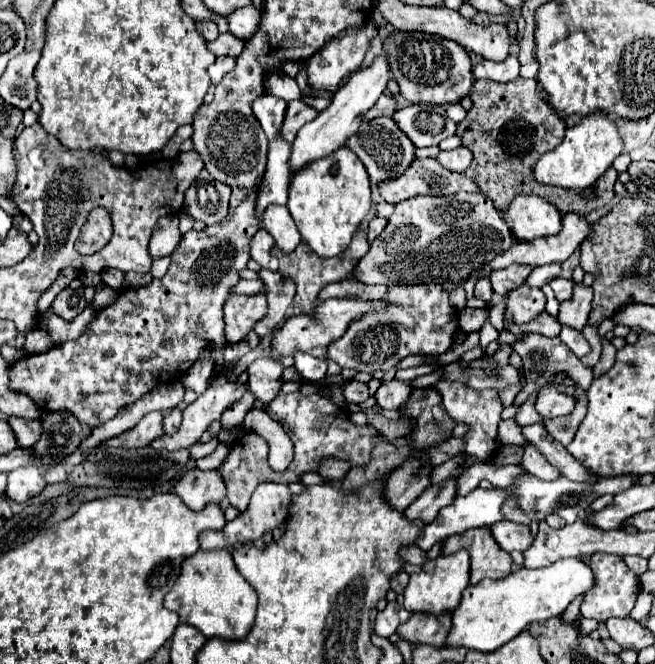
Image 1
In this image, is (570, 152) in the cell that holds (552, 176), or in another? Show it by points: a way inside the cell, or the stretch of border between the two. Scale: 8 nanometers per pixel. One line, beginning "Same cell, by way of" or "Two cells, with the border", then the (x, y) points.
Same cell, by way of (566, 170)

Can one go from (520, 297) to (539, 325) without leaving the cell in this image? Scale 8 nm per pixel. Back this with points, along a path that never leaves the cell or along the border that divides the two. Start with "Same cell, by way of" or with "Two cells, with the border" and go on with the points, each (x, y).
Two cells, with the border (506, 323), (514, 322), (518, 325), (523, 325), (529, 323), (530, 321), (533, 321), (536, 317), (538, 317), (538, 315), (541, 315), (545, 311)

